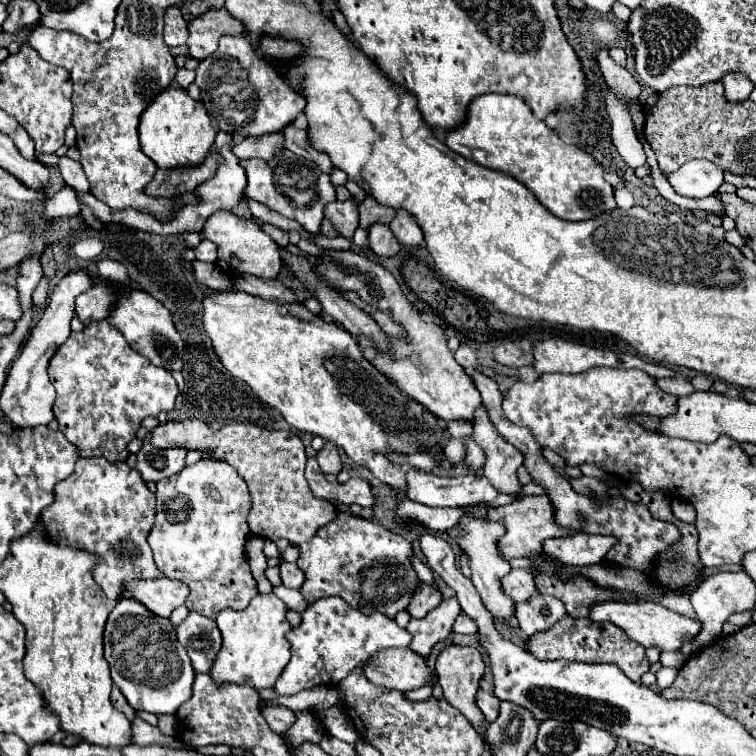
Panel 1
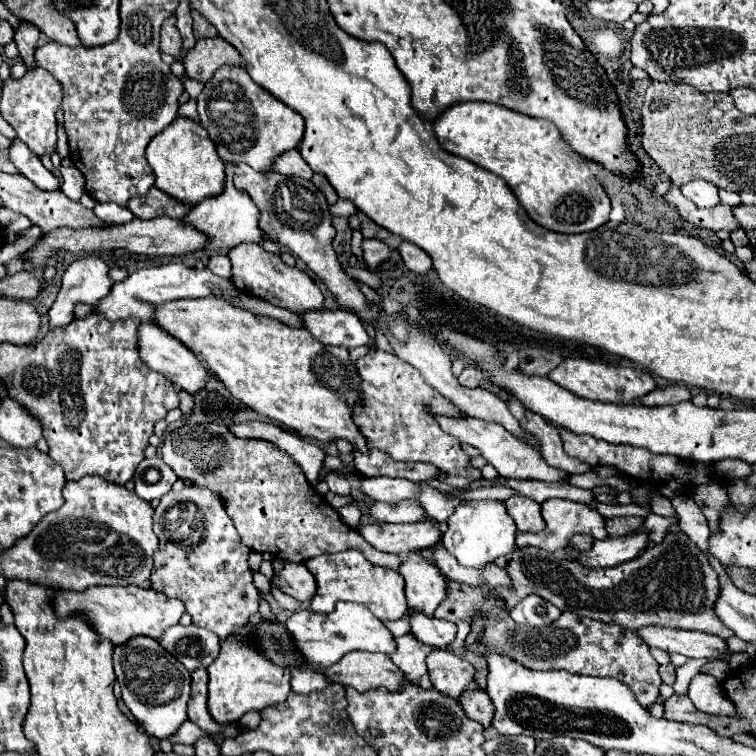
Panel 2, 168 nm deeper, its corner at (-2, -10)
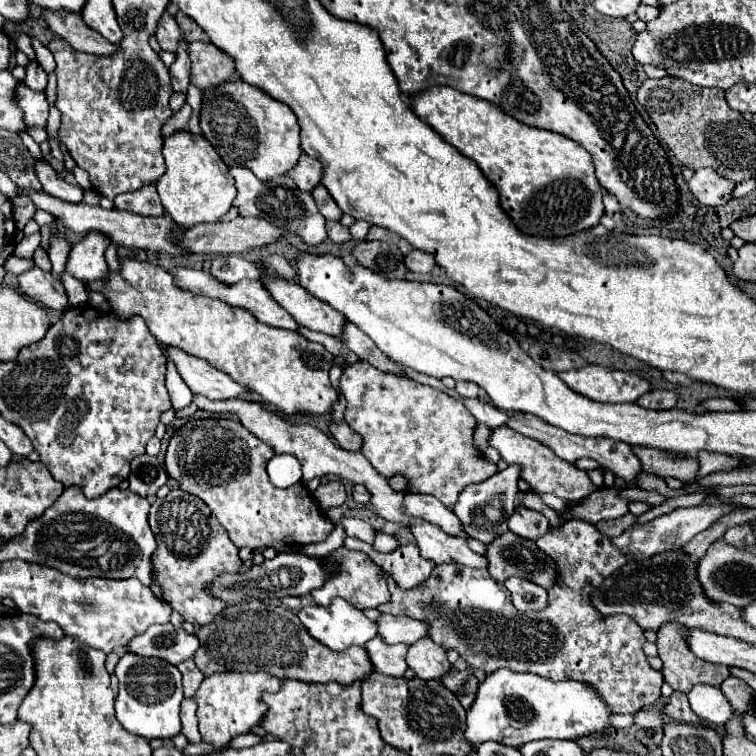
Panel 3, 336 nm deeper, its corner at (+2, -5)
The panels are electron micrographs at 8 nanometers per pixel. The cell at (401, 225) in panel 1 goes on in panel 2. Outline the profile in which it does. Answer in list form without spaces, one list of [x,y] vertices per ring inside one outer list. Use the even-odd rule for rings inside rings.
[[[402,242],[398,248],[404,264],[408,270],[412,270],[414,274],[426,274],[432,268],[432,258],[418,246]]]

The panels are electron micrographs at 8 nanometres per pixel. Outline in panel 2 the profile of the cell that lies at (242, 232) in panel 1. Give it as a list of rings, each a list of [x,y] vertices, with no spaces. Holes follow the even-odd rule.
[[[240,244],[232,248],[230,262],[232,262],[232,280],[238,290],[298,314],[324,310],[324,296],[320,288],[310,280],[308,274],[300,272],[298,268],[286,266],[278,254],[270,254],[258,244]]]

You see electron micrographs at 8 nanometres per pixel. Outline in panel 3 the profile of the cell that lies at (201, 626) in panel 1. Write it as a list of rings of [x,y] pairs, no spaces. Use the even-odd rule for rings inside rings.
[[[172,623],[154,625],[138,639],[130,641],[128,651],[144,657],[160,657],[168,663],[182,663],[198,651],[200,641],[194,633],[186,633],[182,627],[176,629]]]

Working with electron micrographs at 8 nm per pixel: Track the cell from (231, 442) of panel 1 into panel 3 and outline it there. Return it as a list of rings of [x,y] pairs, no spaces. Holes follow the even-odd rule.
[[[190,419],[172,435],[164,467],[168,475],[178,481],[180,489],[208,503],[238,547],[262,549],[278,541],[290,545],[324,541],[334,529],[332,521],[324,517],[304,483],[296,483],[288,489],[274,487],[266,473],[268,461],[270,447],[250,435],[242,423],[232,419]],[[214,467],[216,479],[208,479],[204,471],[208,469],[208,473],[212,473]]]

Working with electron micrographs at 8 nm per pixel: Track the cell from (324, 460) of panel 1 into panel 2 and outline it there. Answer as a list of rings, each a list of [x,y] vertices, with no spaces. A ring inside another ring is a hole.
[[[330,472],[330,474],[326,476],[326,484],[328,484],[328,490],[330,490],[332,494],[338,494],[338,496],[348,496],[348,494],[350,494],[350,484],[348,484],[348,480],[342,478],[342,476],[338,476],[338,474],[334,474],[334,472]]]

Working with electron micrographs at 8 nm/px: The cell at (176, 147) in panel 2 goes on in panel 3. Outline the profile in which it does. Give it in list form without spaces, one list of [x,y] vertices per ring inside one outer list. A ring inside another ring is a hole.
[[[176,131],[164,139],[162,155],[166,171],[154,181],[164,209],[170,213],[174,223],[192,227],[198,223],[216,223],[230,207],[236,195],[234,179],[228,173],[226,163],[216,155],[214,147],[204,135],[190,131]]]

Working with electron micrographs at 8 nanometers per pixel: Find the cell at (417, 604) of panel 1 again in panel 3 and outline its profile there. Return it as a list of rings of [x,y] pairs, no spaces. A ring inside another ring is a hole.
[[[346,537],[344,547],[358,549],[358,551],[364,551],[366,555],[370,555],[372,561],[378,563],[380,567],[384,567],[384,571],[388,571],[394,577],[396,585],[402,589],[414,589],[414,587],[424,585],[436,565],[436,563],[430,563],[428,559],[424,559],[418,551],[418,545],[414,545],[414,543],[402,545],[386,555],[374,551],[372,545],[368,545],[360,539],[352,539],[352,537]]]

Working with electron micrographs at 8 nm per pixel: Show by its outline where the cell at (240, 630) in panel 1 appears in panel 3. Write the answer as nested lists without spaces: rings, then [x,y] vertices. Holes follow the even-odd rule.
[[[224,671],[224,673],[214,673],[210,677],[206,677],[196,693],[196,703],[198,703],[198,721],[200,721],[200,735],[202,741],[212,743],[216,751],[228,747],[230,739],[240,735],[240,733],[248,733],[252,725],[258,725],[266,705],[260,703],[260,693],[262,691],[278,691],[282,687],[282,679],[268,675],[264,671],[246,671],[246,673],[238,673],[238,671]]]

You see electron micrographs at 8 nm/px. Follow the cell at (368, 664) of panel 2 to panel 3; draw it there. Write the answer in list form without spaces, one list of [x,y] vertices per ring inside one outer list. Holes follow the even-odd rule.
[[[254,599],[230,605],[226,615],[220,615],[206,627],[198,627],[196,635],[202,647],[198,649],[198,655],[194,655],[194,663],[204,675],[220,671],[268,671],[280,679],[310,683],[338,681],[348,687],[374,673],[374,665],[364,647],[348,647],[346,651],[334,653],[308,635],[294,611],[268,601]]]

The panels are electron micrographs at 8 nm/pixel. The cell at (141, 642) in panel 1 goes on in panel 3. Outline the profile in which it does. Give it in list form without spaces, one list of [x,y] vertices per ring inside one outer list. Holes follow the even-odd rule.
[[[124,653],[116,665],[116,677],[120,681],[120,693],[116,697],[116,717],[130,733],[146,739],[172,739],[180,733],[180,703],[182,673],[176,665],[164,659],[146,659],[140,655]]]

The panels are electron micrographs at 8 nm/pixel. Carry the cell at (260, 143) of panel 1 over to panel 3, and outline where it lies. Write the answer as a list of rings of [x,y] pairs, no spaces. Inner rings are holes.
[[[300,155],[298,163],[288,171],[288,177],[298,185],[298,189],[302,191],[312,191],[314,185],[320,183],[322,177],[322,165],[318,163],[318,159],[308,157],[308,155]]]

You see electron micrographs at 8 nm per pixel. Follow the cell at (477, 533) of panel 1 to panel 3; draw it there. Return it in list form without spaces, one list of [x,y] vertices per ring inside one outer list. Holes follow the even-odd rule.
[[[508,465],[504,471],[494,473],[490,479],[470,485],[466,487],[466,491],[462,491],[462,495],[458,497],[458,501],[454,503],[454,507],[450,507],[450,511],[460,519],[462,529],[468,537],[478,539],[482,543],[492,543],[494,539],[498,539],[502,533],[508,531],[508,517],[514,513],[514,501],[516,501],[516,493],[518,493],[518,467]]]

